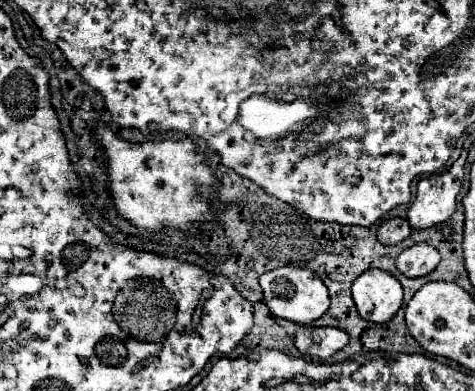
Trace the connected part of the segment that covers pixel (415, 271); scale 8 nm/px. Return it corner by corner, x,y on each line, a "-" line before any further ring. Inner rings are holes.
414,244
406,248
398,258
396,258
396,268
408,276
408,278
418,278
430,274
440,262
440,254
434,246
430,244

